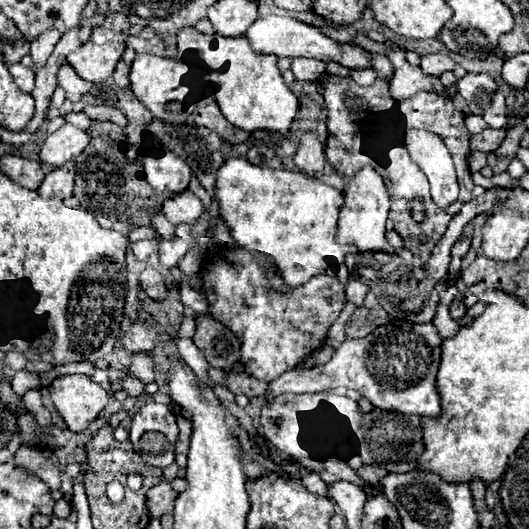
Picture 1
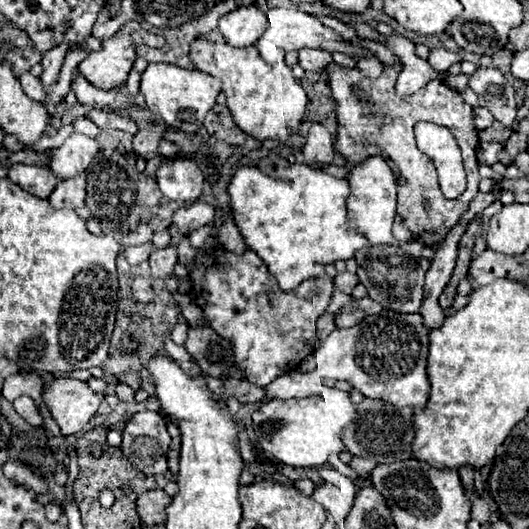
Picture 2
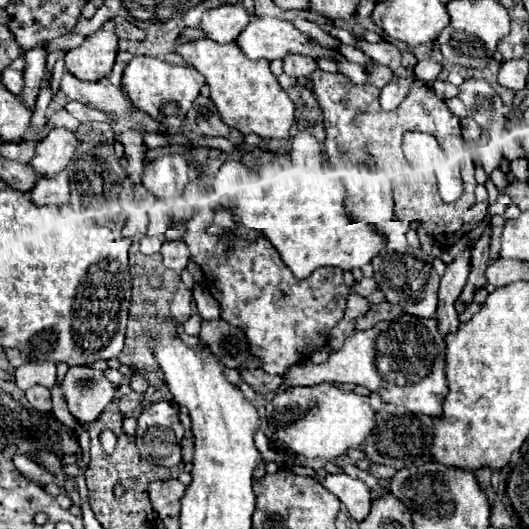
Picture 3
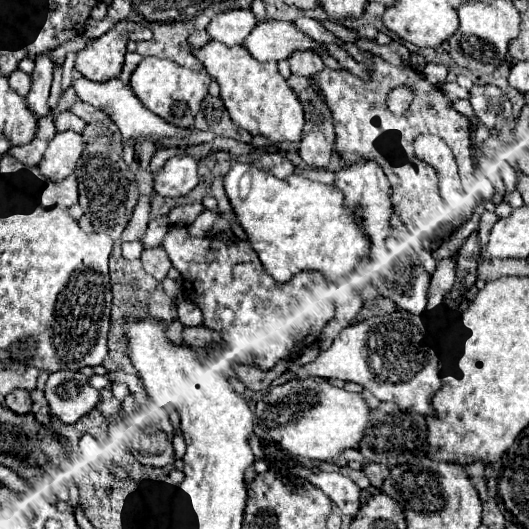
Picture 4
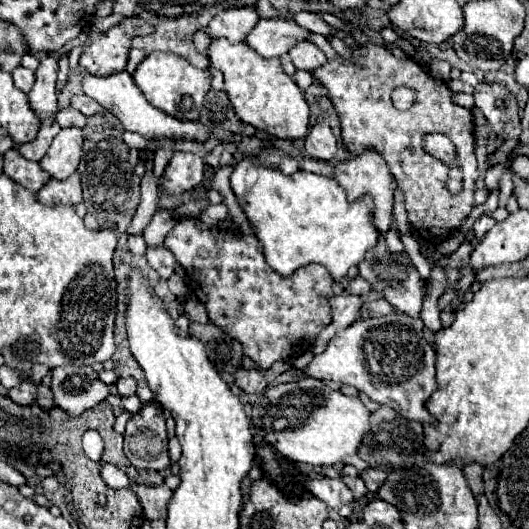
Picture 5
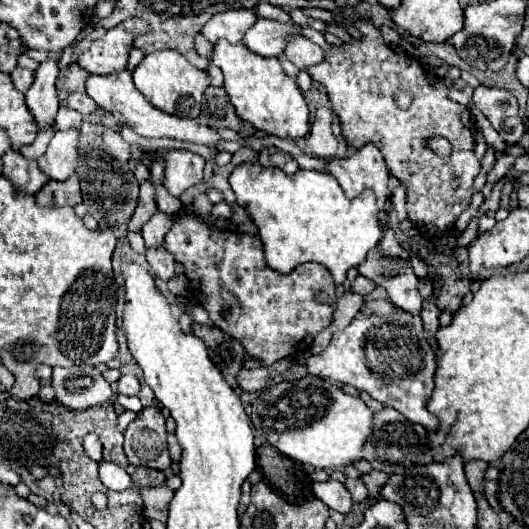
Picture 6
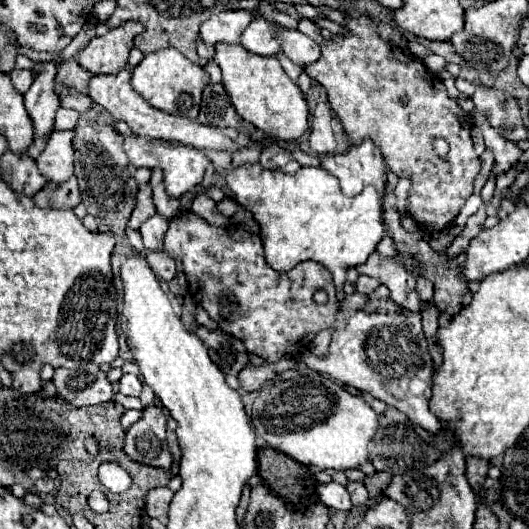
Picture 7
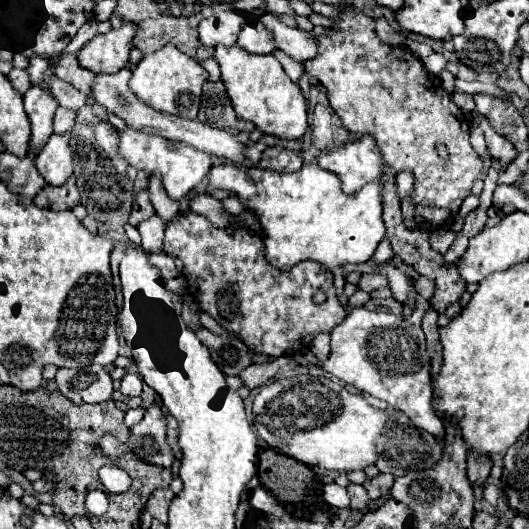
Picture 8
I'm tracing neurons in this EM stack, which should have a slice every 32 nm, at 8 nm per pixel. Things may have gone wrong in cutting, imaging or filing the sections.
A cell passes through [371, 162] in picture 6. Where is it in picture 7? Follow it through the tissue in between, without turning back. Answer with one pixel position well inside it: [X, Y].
[362, 166]

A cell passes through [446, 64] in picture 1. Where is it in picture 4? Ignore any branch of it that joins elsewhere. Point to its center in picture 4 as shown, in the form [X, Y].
[436, 74]

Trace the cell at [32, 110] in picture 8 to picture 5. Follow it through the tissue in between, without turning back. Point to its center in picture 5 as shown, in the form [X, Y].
[43, 100]

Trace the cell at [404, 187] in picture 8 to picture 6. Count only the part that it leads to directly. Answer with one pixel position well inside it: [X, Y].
[399, 197]

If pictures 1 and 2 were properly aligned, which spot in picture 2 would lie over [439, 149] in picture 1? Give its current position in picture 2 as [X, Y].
[448, 142]

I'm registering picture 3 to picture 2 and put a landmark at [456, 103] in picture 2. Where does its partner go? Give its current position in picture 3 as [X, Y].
[444, 113]

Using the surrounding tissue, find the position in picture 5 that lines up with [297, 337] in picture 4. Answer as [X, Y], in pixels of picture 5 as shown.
[293, 342]

